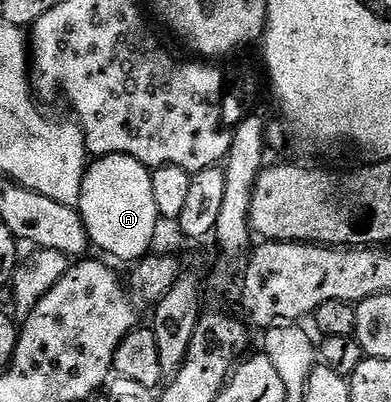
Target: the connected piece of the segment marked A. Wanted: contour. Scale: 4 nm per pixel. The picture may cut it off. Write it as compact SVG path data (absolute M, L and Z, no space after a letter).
M102 156L86 167L79 211L89 235L89 243L94 249L102 248L107 255L114 256L117 260L129 260L128 262L136 262L150 255L152 248L149 247L157 236L157 224L159 225L155 190L151 190L152 181L152 171L130 156Z

